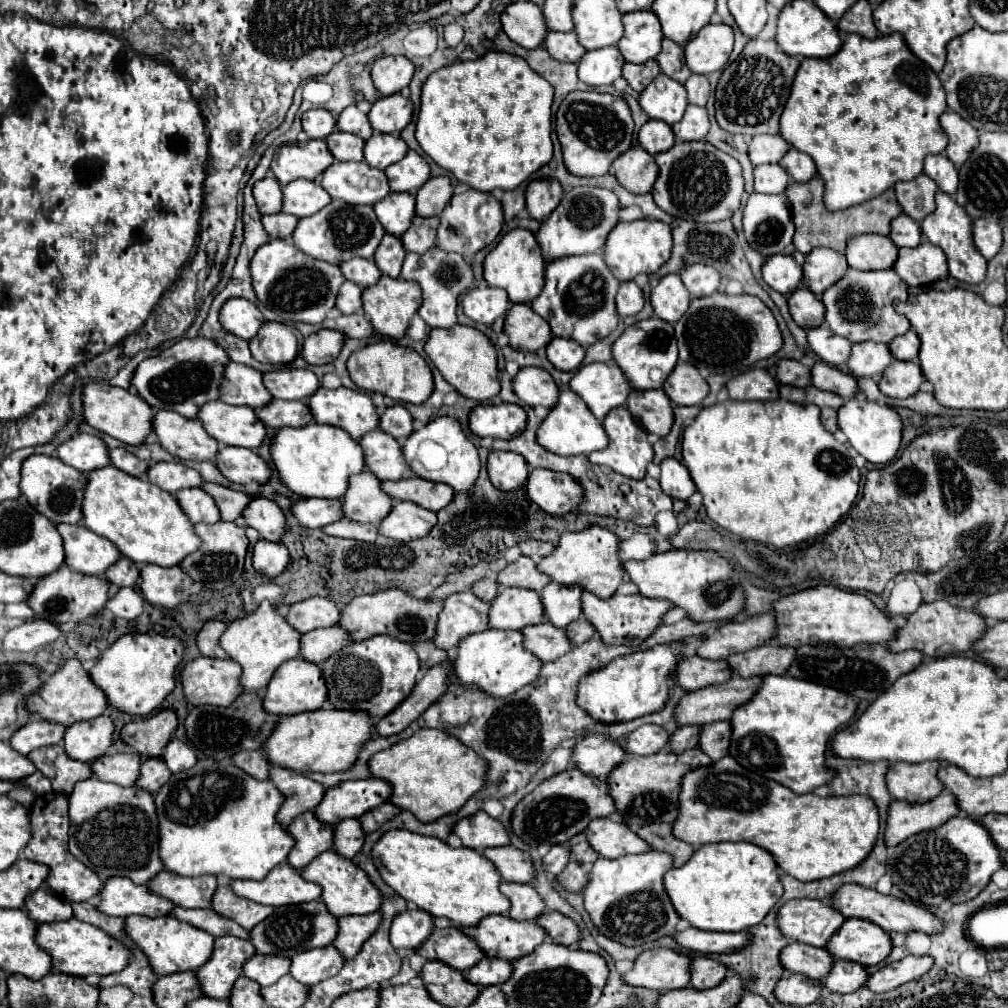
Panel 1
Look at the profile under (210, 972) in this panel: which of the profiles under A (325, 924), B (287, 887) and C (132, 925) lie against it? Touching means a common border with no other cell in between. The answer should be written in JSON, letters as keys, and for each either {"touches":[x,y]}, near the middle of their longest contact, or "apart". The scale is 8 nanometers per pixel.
{"A":{"touches":[252,945]},"B":"apart","C":{"touches":[209,956]}}

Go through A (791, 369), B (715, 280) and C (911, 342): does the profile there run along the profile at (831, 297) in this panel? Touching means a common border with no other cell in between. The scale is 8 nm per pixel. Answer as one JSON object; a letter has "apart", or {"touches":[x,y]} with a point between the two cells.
{"A":"apart","B":"apart","C":{"touches":[899,335]}}

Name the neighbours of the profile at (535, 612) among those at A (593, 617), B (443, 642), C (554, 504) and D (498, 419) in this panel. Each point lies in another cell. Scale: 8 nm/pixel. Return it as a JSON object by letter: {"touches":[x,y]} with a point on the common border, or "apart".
{"A":"apart","B":{"touches":[488,615]},"C":"apart","D":"apart"}

